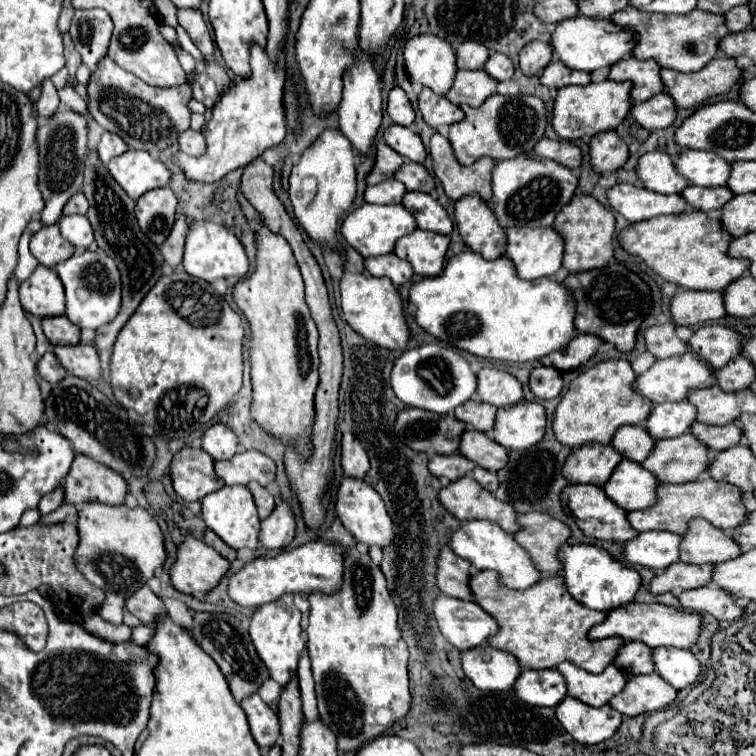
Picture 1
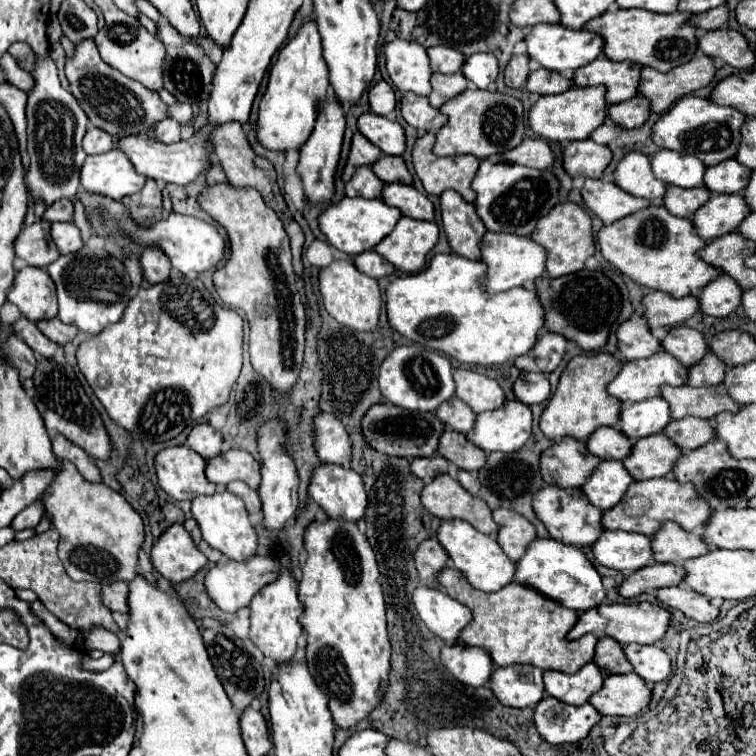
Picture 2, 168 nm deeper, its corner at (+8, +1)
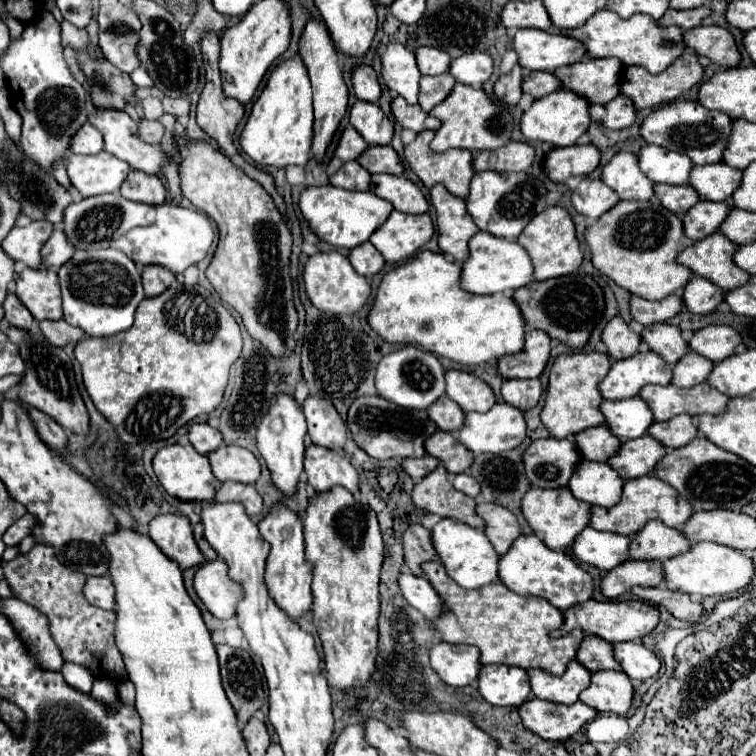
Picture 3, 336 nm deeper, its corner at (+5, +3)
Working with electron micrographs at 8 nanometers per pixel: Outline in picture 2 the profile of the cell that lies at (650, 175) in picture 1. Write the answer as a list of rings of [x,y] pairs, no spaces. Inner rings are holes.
[[[626,153],[622,157],[622,161],[616,165],[614,169],[614,183],[634,195],[634,197],[642,197],[648,199],[652,203],[662,201],[664,197],[664,183],[660,183],[650,169],[650,159],[644,153]]]

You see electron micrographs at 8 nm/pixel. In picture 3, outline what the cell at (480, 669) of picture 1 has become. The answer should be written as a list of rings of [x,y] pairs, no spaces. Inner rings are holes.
[[[439,643],[431,649],[431,667],[447,685],[453,687],[473,685],[481,669],[479,649],[471,645]]]

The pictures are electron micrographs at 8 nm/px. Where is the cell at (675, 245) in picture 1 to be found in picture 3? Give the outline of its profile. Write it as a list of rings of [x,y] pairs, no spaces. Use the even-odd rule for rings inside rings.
[[[657,199],[619,201],[611,211],[599,217],[597,223],[587,227],[585,239],[593,253],[593,265],[633,295],[663,299],[681,293],[693,275],[685,265],[677,265],[677,255],[695,241],[687,239],[681,219],[669,209],[663,209]]]

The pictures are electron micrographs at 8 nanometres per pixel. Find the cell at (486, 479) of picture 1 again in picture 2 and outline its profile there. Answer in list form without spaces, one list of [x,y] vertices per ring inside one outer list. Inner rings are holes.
[[[458,471],[458,481],[460,481],[460,485],[466,489],[466,491],[470,491],[472,495],[476,495],[478,493],[478,489],[480,489],[480,481],[476,479],[476,475],[474,473],[468,473],[468,471]]]

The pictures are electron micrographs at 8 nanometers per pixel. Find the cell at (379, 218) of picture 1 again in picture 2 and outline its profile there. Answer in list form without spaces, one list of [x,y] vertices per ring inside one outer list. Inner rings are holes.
[[[344,197],[338,203],[330,203],[318,217],[320,231],[326,235],[328,243],[334,245],[336,249],[348,253],[348,255],[358,255],[362,251],[374,249],[380,239],[384,239],[394,225],[400,219],[400,211],[394,207],[388,207],[380,199],[364,199],[364,197]]]

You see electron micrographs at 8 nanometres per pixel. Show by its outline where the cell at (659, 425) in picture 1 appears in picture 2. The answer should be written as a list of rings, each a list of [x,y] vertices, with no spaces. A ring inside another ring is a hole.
[[[660,397],[644,399],[640,403],[622,403],[620,407],[620,431],[630,439],[630,443],[646,435],[662,433],[668,423],[668,403]]]

